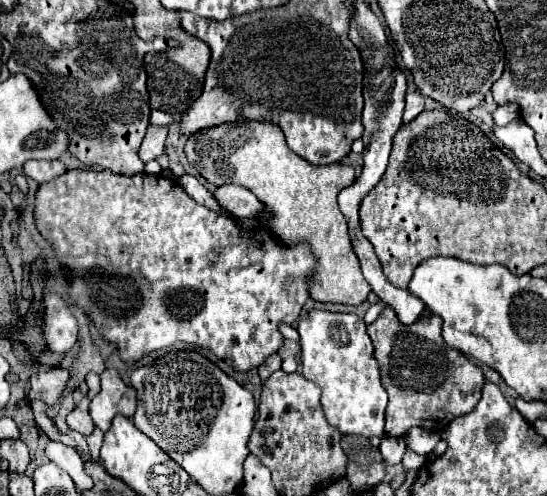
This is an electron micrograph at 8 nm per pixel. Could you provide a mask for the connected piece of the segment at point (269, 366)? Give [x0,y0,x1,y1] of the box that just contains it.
[259,354,281,380]

